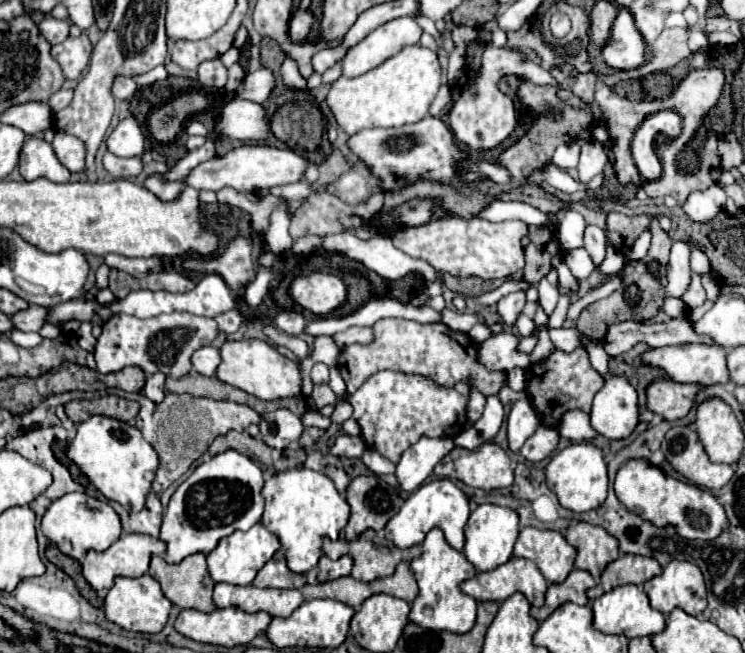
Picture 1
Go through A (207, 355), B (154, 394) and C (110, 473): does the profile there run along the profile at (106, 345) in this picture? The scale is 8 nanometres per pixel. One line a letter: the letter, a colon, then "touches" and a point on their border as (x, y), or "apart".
A: touches (194, 351)
B: touches (157, 372)
C: apart

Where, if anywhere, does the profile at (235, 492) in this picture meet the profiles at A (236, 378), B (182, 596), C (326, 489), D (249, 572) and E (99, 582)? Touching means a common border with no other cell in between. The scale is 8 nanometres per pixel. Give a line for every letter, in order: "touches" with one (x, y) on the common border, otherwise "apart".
A: apart
B: touches (183, 558)
C: touches (263, 498)
D: touches (230, 534)
E: touches (165, 544)

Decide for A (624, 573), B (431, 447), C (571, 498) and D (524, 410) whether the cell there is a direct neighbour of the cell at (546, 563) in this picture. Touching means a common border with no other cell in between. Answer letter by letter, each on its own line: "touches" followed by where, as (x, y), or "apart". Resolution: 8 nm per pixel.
A: apart
B: apart
C: apart
D: apart

